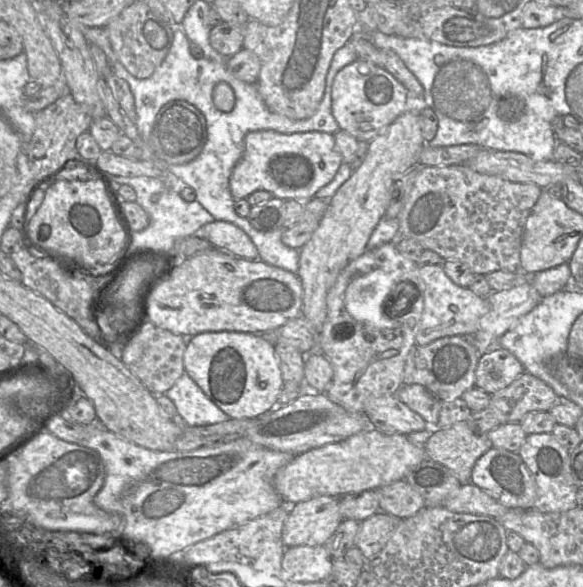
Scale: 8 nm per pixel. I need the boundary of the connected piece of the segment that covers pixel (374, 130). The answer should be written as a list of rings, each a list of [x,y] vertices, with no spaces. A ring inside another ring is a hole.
[[[357,58],[335,75],[331,101],[332,115],[339,129],[358,141],[369,142],[407,110],[407,89],[383,67]],[[361,66],[368,66],[369,73],[361,75],[358,71]]]

